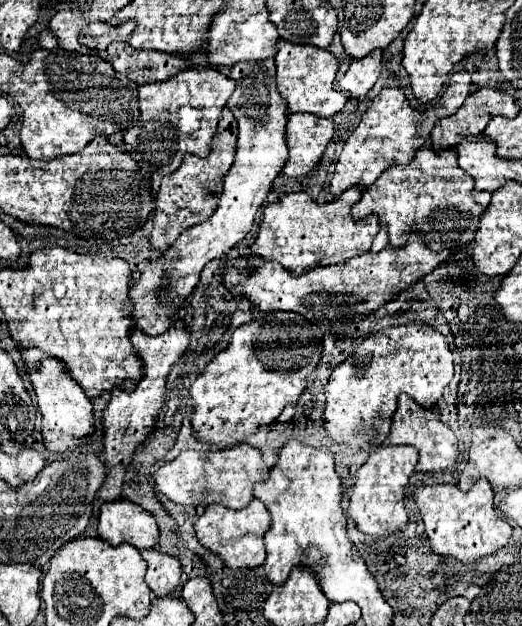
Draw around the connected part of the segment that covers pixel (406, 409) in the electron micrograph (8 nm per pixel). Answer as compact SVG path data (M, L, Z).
M399 395L399 407L393 415L389 441L391 441L391 445L413 445L419 451L421 461L415 467L415 471L419 471L419 473L433 473L433 471L449 469L459 457L455 433L441 419L437 419L431 411L423 409L407 395Z

